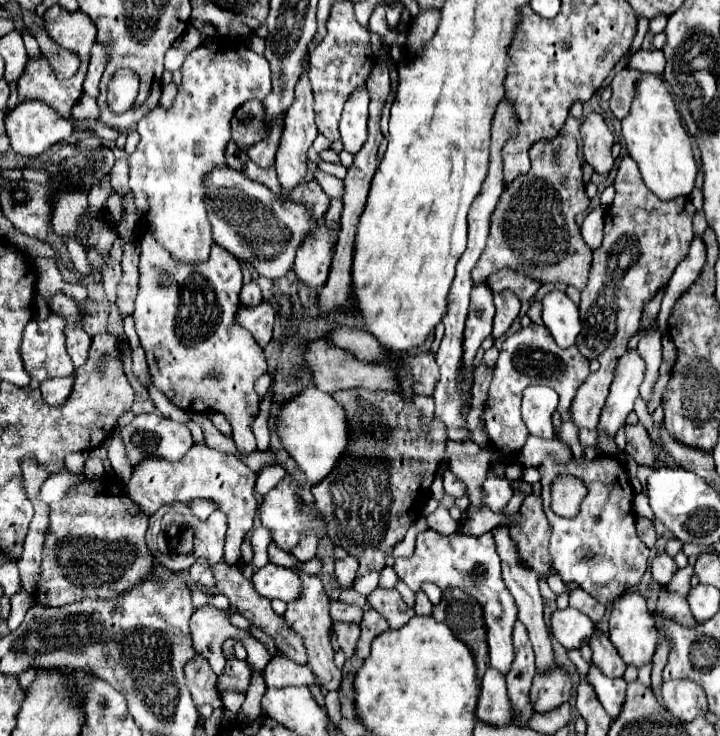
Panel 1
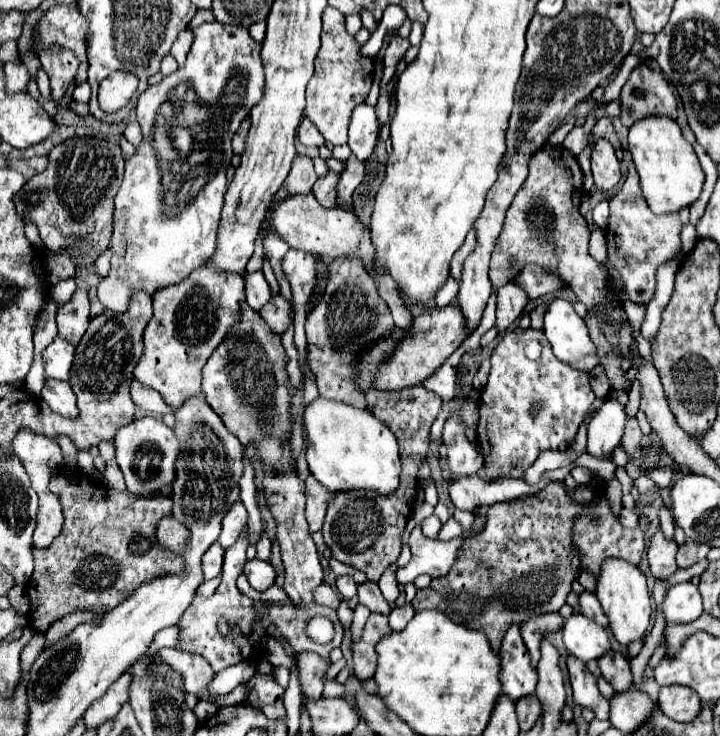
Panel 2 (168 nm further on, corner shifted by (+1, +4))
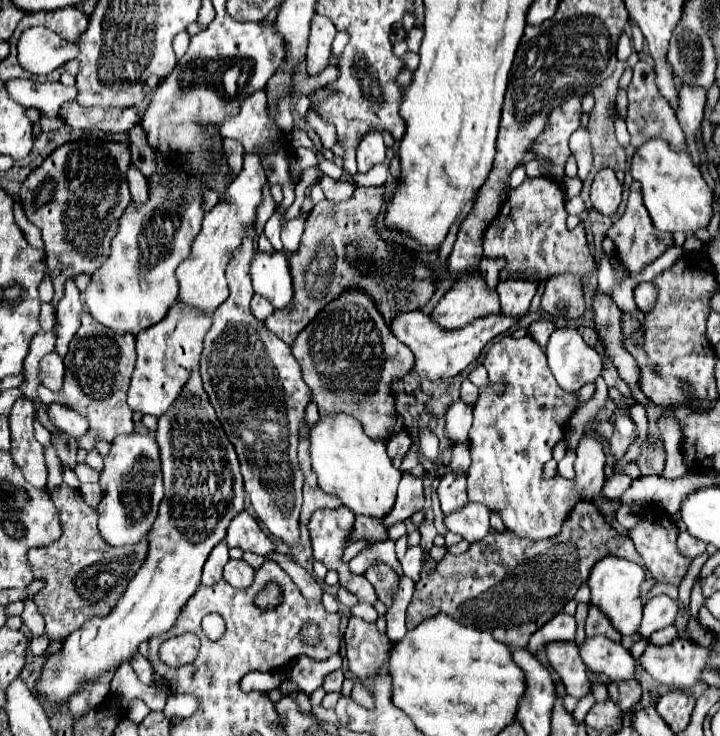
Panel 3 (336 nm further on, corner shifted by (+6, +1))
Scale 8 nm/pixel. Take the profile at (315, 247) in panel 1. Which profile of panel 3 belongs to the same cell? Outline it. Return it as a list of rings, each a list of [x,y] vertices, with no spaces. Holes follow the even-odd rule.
[[[258,251],[250,263],[250,279],[254,293],[268,299],[276,309],[286,307],[294,295],[292,275],[284,253]]]

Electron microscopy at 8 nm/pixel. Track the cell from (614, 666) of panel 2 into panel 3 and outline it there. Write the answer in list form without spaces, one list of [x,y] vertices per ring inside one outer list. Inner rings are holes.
[[[624,681],[624,683],[610,683],[608,687],[610,699],[622,709],[632,711],[642,699],[642,687],[638,681]]]

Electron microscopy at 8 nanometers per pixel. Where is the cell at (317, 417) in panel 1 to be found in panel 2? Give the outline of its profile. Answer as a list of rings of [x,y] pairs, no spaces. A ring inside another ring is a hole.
[[[319,396],[305,406],[303,422],[307,432],[305,456],[309,470],[329,492],[375,490],[387,494],[399,486],[401,464],[397,440],[371,412]]]

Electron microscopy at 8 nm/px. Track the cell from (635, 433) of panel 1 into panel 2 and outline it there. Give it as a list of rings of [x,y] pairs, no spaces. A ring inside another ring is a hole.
[[[629,418],[627,424],[625,424],[625,432],[623,432],[623,438],[621,438],[621,446],[625,448],[627,456],[631,460],[643,460],[643,448],[641,448],[641,430],[639,430],[639,424],[637,424],[637,418]]]

